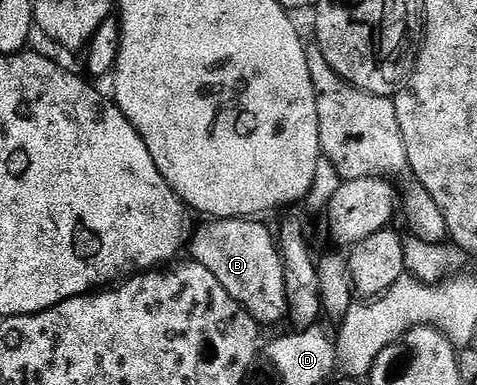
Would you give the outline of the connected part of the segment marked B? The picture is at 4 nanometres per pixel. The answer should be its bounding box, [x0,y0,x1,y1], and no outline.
[191,217,288,325]

